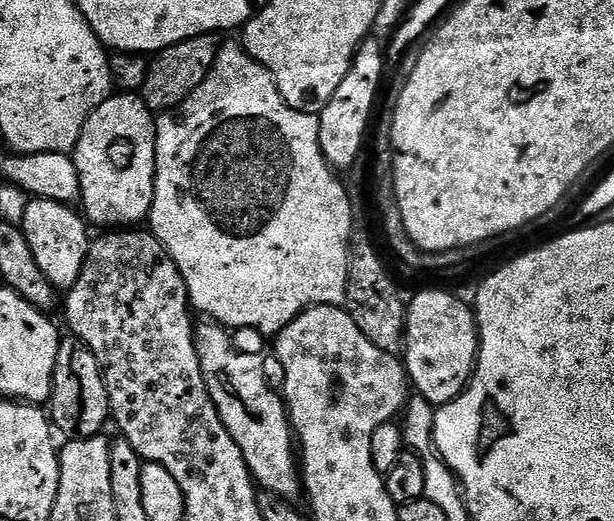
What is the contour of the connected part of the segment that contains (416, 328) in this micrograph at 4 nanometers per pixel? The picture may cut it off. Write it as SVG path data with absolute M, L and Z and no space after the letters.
M423 290L406 303L405 373L414 393L438 408L461 396L479 359L475 311L447 290Z

